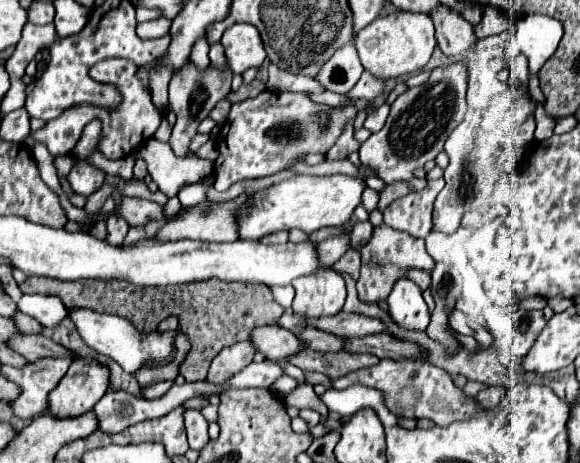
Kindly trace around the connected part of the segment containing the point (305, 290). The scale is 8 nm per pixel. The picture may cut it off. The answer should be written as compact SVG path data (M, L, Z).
M325 269L323 273L309 277L299 277L293 281L293 287L293 311L303 317L329 317L343 309L347 297L345 281L333 269Z

